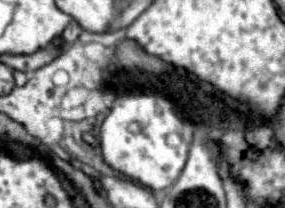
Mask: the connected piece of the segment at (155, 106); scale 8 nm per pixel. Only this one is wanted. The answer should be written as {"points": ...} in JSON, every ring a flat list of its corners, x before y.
{"points":[[160,94,118,96,102,122,100,146,108,166,150,190,168,188,180,176,188,160,188,142,182,138,182,122,172,102]]}

